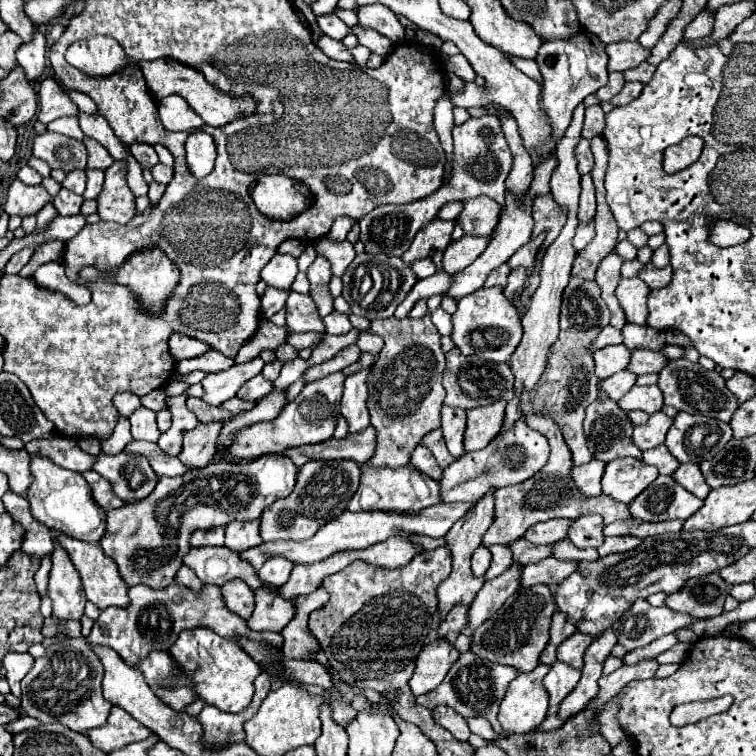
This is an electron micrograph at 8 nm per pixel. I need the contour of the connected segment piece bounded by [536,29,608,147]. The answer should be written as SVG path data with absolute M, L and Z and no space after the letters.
M578 29L568 39L546 41L540 47L536 63L542 73L542 105L552 121L552 147L556 145L556 137L568 129L572 121L572 111L584 97L596 93L608 81L608 55L606 45L586 29Z

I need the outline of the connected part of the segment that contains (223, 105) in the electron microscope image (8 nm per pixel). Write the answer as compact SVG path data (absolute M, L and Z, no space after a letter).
M156 59L156 61L140 61L140 69L146 77L148 89L156 99L168 97L168 95L182 95L188 105L204 119L206 125L212 127L222 127L226 123L232 123L240 117L250 117L256 113L258 101L252 95L240 95L240 97L232 97L230 93L220 93L218 87L210 85L204 75L184 63L178 63L174 59Z

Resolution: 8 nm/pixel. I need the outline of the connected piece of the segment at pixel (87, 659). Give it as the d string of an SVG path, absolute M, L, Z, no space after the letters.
M64 639L46 649L46 655L34 661L34 667L22 679L20 705L26 715L40 719L42 723L62 723L72 731L86 733L106 723L112 705L102 697L98 669L100 659L92 655L90 645L80 639Z

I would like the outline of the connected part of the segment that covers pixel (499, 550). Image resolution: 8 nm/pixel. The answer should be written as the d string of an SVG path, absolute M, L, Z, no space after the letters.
M492 545L490 553L492 553L492 565L484 573L486 579L494 579L494 577L502 575L512 565L512 553L508 553L506 545Z

